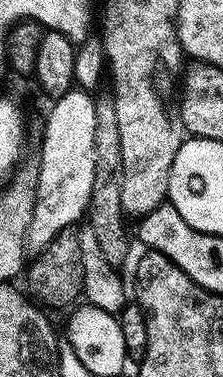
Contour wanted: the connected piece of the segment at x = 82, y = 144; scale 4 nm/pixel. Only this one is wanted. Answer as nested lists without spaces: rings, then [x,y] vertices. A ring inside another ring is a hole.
[[[78,87],[64,97],[58,98],[47,117],[47,127],[43,131],[43,158],[37,162],[39,170],[39,190],[37,191],[37,211],[33,215],[33,227],[29,227],[27,244],[32,250],[44,251],[65,231],[74,230],[87,216],[93,195],[93,179],[97,175],[97,101],[90,92]]]

